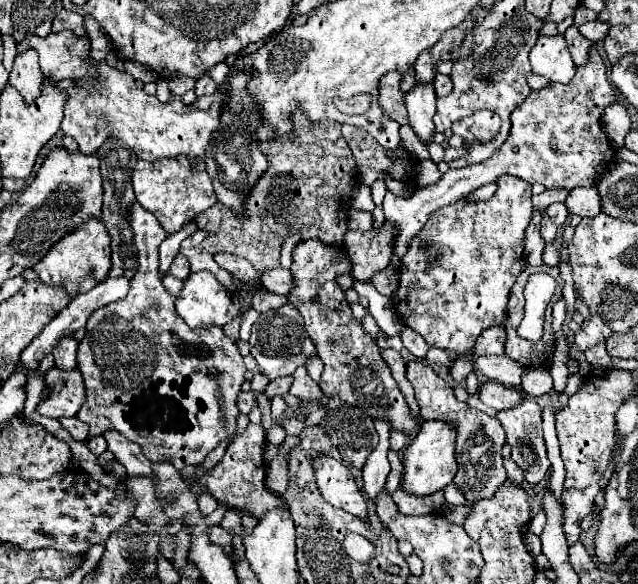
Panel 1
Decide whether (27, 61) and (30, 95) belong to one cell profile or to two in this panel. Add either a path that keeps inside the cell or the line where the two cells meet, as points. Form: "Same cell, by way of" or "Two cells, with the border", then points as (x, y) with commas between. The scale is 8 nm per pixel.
Same cell, by way of (29, 78)

